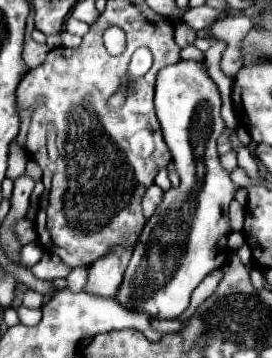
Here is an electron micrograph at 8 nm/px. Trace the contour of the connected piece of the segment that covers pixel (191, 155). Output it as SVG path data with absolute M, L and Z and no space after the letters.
M180 61L162 67L156 77L154 103L164 141L180 175L180 187L168 189L156 213L146 221L116 301L128 309L146 311L150 317L176 319L188 307L196 285L230 257L226 247L230 233L228 205L238 187L232 183L230 171L220 165L216 149L216 139L224 131L220 93L204 71L204 65L198 61Z

